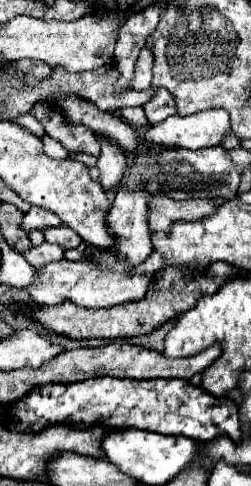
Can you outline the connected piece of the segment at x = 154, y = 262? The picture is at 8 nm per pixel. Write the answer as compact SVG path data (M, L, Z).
M152 253L144 263L140 263L138 265L138 269L136 269L136 273L144 273L144 275L152 275L152 273L156 273L156 271L160 271L160 269L164 269L164 259L162 259L162 255L158 255L158 253Z

